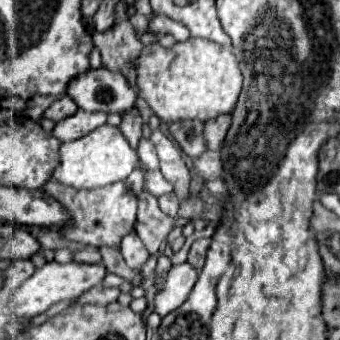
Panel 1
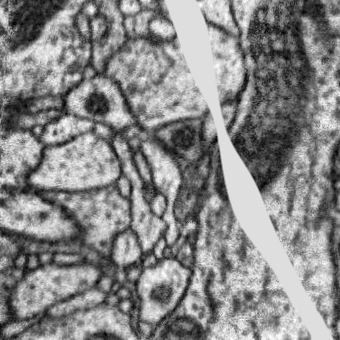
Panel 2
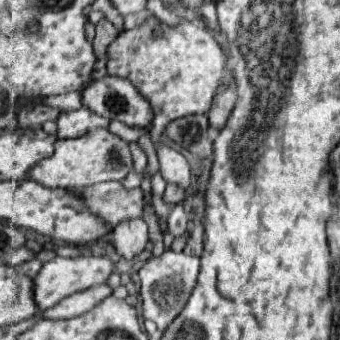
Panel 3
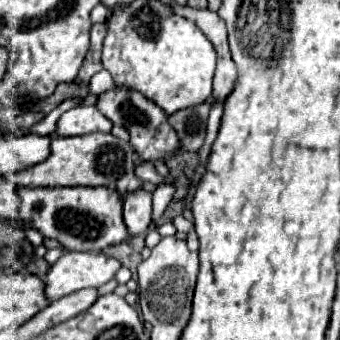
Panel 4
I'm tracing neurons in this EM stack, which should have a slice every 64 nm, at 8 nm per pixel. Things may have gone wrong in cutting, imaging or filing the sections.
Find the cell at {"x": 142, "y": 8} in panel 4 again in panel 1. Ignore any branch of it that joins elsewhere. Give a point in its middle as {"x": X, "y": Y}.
{"x": 195, "y": 82}

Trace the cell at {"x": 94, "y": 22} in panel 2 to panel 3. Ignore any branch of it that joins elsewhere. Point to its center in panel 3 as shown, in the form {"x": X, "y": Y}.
{"x": 106, "y": 34}

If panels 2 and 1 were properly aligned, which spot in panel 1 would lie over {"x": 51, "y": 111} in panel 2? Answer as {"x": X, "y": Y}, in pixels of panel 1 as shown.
{"x": 62, "y": 106}

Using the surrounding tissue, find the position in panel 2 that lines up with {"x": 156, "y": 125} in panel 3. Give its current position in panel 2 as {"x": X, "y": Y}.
{"x": 143, "y": 130}

